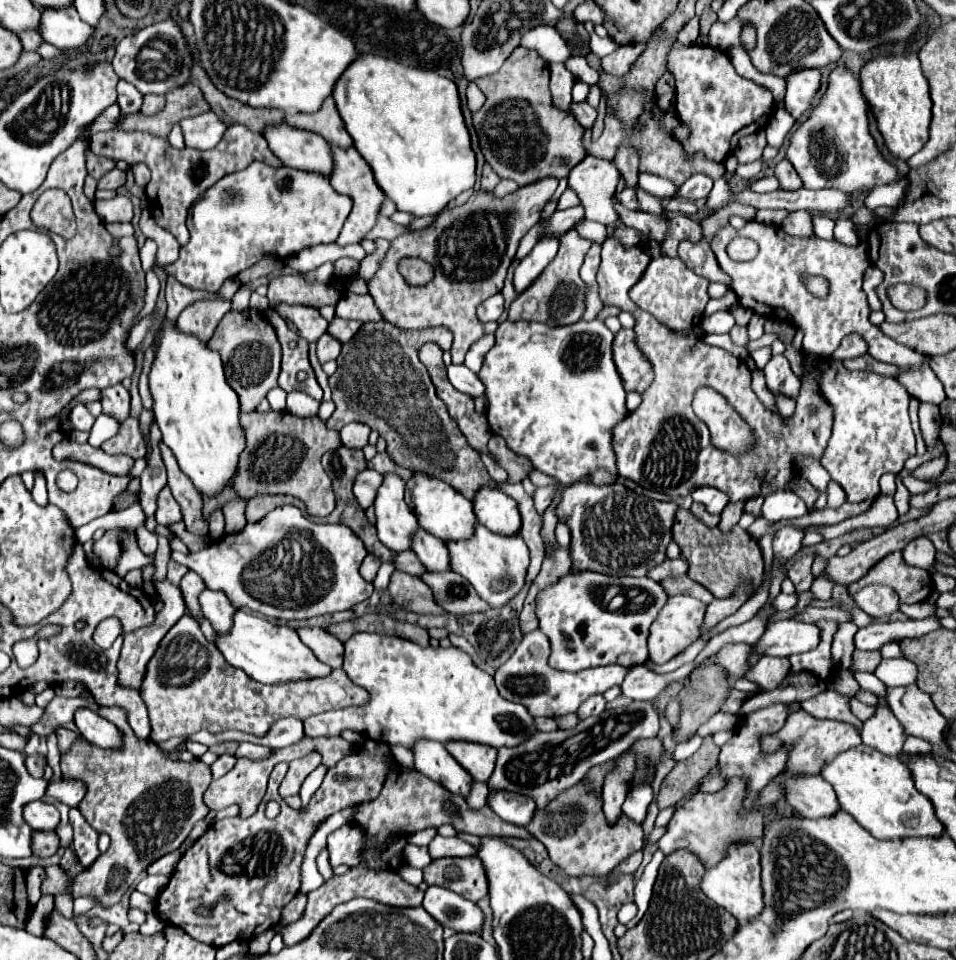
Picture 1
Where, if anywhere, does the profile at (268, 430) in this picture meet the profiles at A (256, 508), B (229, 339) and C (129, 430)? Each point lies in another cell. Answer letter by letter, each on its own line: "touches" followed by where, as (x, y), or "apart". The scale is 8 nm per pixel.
A: touches (265, 494)
B: touches (247, 412)
C: apart

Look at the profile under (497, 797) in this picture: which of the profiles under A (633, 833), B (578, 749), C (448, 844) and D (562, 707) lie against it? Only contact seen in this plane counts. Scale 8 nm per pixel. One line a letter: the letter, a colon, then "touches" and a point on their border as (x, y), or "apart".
A: touches (532, 817)
B: touches (516, 792)
C: apart
D: apart

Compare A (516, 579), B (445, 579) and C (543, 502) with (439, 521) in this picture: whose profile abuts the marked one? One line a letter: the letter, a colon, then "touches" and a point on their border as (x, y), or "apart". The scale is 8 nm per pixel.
A: touches (463, 538)
B: apart
C: apart

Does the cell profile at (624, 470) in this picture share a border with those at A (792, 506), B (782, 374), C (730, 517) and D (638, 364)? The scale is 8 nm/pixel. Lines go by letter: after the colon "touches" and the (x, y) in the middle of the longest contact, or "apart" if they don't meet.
A: touches (774, 491)
B: touches (799, 390)
C: touches (737, 500)
D: touches (645, 359)

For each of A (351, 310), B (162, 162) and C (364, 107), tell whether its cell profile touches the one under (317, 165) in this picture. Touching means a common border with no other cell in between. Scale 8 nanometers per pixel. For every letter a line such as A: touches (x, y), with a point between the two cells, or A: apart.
A: apart
B: touches (270, 149)
C: apart

